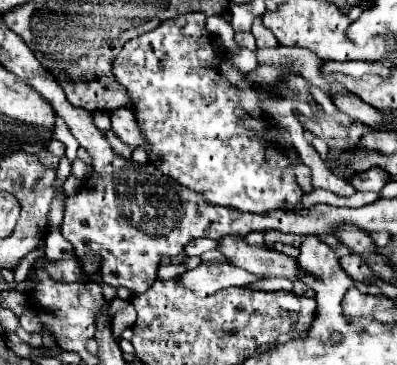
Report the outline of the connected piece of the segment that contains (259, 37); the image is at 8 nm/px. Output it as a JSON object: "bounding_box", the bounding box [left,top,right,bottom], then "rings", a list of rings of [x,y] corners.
{"bounding_box":[252,17,278,49],"rings":[[[256,17],[254,23],[252,23],[252,35],[256,37],[258,49],[262,49],[262,47],[278,47],[276,37],[272,35],[272,31],[268,31],[268,29],[264,27],[264,23],[260,23],[260,17]]]}

